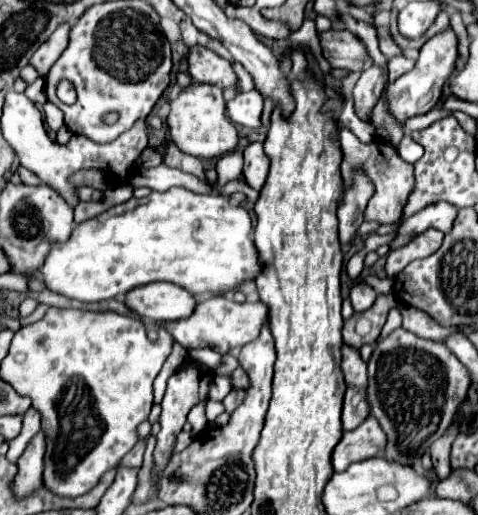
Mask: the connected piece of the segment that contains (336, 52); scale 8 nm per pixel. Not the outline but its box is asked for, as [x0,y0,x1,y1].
[320,29,368,71]

